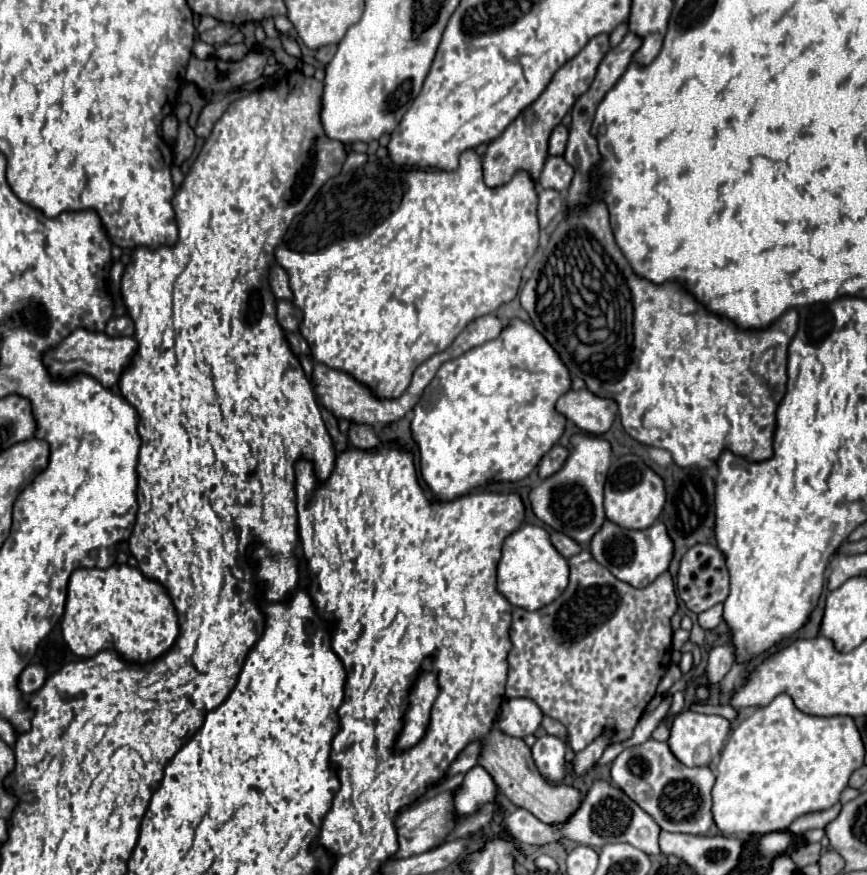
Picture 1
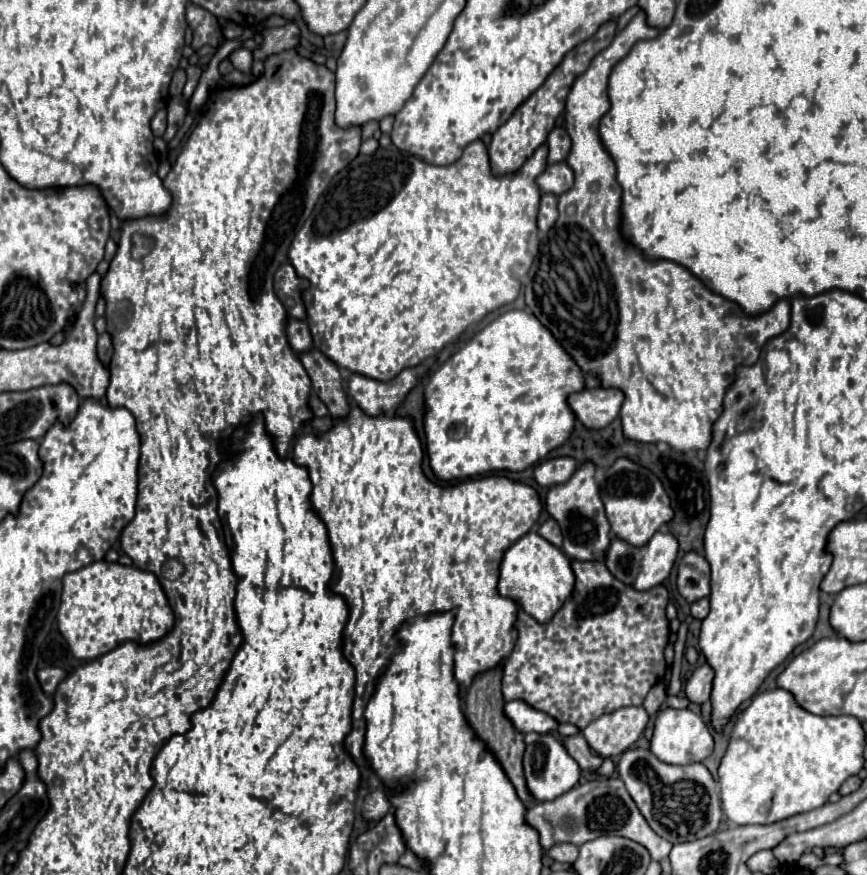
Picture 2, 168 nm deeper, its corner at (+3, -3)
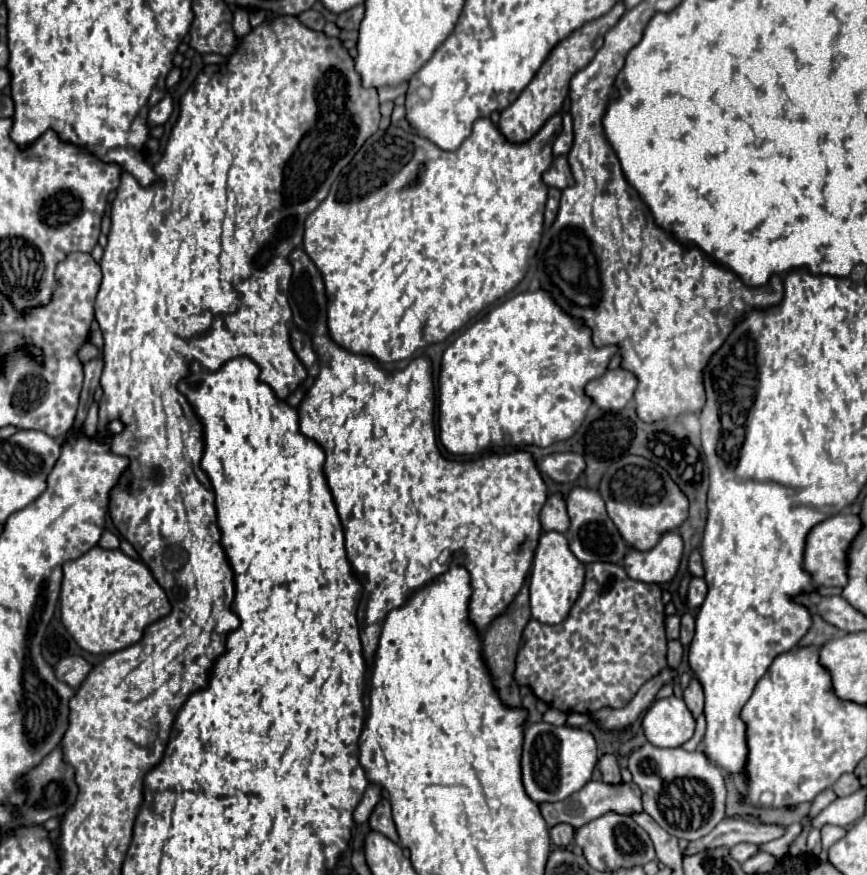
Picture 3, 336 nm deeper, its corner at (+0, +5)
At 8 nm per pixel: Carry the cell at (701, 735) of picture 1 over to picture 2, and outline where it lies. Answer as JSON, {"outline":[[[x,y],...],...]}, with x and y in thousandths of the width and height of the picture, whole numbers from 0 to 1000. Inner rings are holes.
{"outline":[[[766,808],[759,813],[754,824],[754,840],[750,845],[750,858],[766,872],[775,874],[794,874],[803,870],[812,870],[824,856],[821,838],[810,824],[810,819],[796,810],[775,810]]]}

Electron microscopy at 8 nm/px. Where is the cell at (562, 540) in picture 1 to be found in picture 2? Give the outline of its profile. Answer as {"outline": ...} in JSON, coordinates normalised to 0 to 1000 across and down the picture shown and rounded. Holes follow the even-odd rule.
{"outline":[[[634,591],[634,593],[630,593],[630,595],[623,600],[621,609],[623,609],[627,616],[632,616],[637,623],[648,625],[648,609],[646,609],[644,598],[641,598],[637,591]]]}

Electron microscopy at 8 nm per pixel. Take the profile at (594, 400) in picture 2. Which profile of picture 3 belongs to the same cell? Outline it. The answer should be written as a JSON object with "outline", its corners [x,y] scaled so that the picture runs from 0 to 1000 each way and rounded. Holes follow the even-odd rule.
{"outline":[[[707,422],[696,431],[677,438],[675,451],[696,470],[714,470],[730,456],[732,442],[735,433],[730,426],[721,422]]]}

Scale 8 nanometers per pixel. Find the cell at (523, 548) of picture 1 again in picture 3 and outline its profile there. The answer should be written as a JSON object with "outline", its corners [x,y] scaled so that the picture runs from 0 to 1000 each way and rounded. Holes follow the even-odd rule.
{"outline":[[[626,607],[619,616],[619,625],[615,632],[615,643],[612,643],[612,698],[615,705],[624,712],[631,714],[642,714],[647,712],[659,691],[663,689],[670,671],[672,671],[672,657],[675,657],[675,646],[663,639],[663,634],[656,627],[654,614],[642,607]]]}

